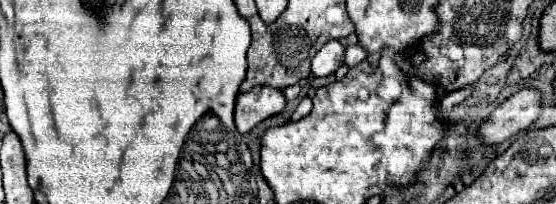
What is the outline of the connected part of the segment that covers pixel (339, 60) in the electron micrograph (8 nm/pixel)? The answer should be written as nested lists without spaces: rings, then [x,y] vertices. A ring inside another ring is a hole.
[[[329,40],[311,62],[311,70],[315,76],[331,76],[343,64],[345,46],[339,40]]]

